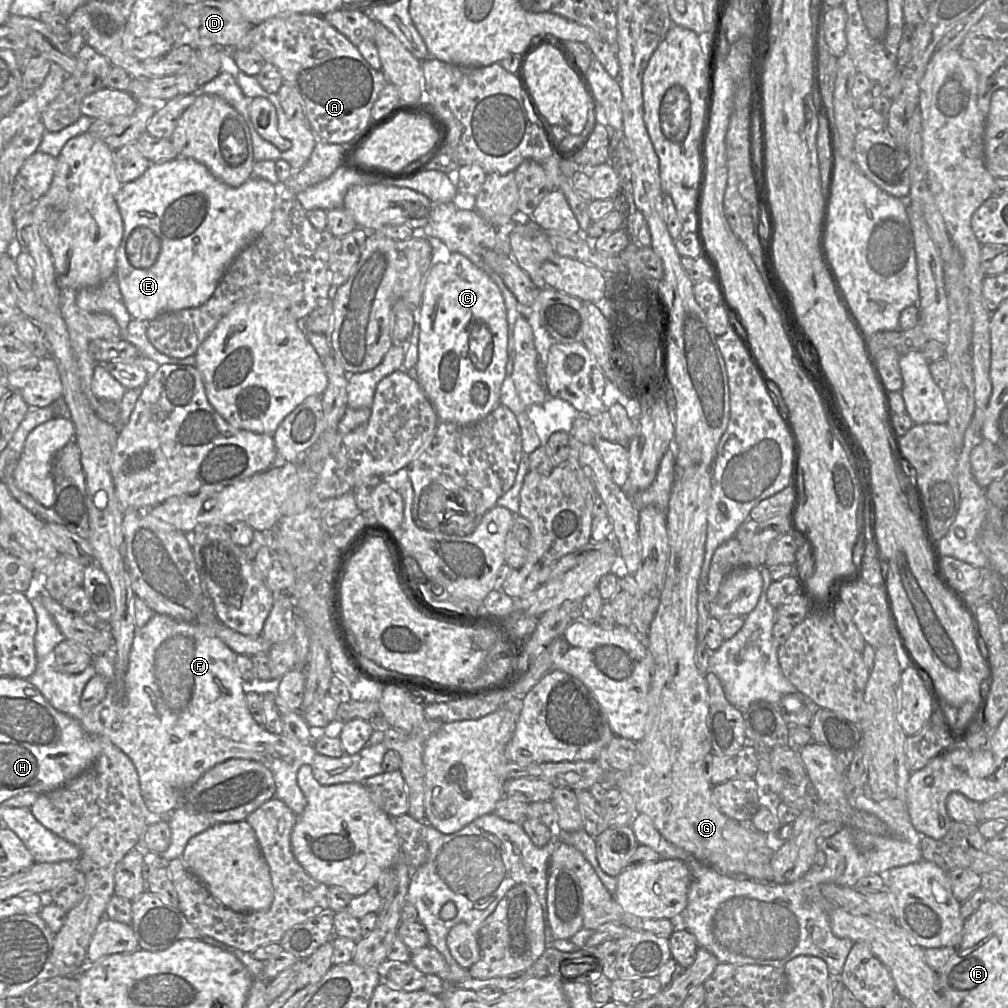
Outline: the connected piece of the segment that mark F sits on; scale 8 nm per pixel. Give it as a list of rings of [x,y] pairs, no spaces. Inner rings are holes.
[[[35,584],[26,593],[37,619],[35,634],[36,669],[27,679],[46,700],[58,711],[77,720],[86,732],[97,737],[107,737],[123,751],[132,761],[138,774],[141,794],[151,814],[164,818],[175,809],[185,807],[186,792],[213,766],[231,758],[259,761],[271,772],[275,781],[275,798],[283,801],[296,816],[302,814],[306,807],[306,796],[297,782],[301,766],[311,767],[312,775],[321,785],[339,783],[362,783],[365,779],[382,773],[382,761],[389,750],[382,742],[365,746],[353,755],[343,754],[334,758],[319,754],[312,743],[301,742],[287,735],[273,734],[258,724],[251,716],[245,699],[246,683],[236,667],[236,654],[208,626],[197,622],[176,620],[165,614],[155,613],[142,627],[136,630],[129,663],[125,674],[126,697],[120,700],[109,684],[115,675],[114,649],[106,654],[96,656],[90,666],[77,674],[65,674],[56,670],[54,648],[65,639],[54,617],[41,600],[44,592],[41,584]],[[95,675],[103,676],[108,682],[104,699],[90,710],[80,705],[80,698],[87,682]]]

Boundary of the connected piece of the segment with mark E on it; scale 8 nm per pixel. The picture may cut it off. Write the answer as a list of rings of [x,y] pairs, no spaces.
[[[177,157],[173,160],[151,164],[139,178],[122,185],[115,200],[123,220],[123,237],[116,251],[115,278],[123,302],[131,317],[148,323],[167,313],[199,307],[212,296],[219,281],[237,254],[256,240],[270,224],[274,207],[279,200],[279,185],[252,176],[242,185],[231,187],[213,176],[204,164],[191,158]]]

